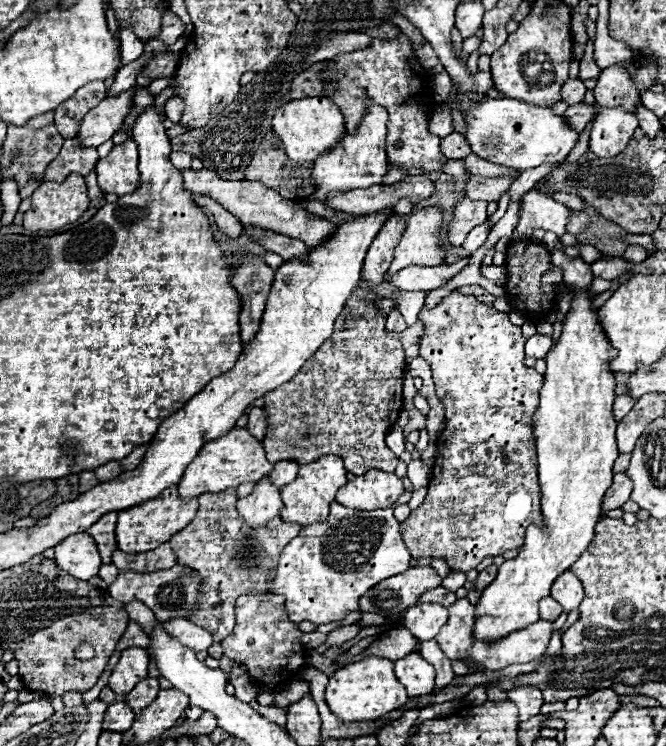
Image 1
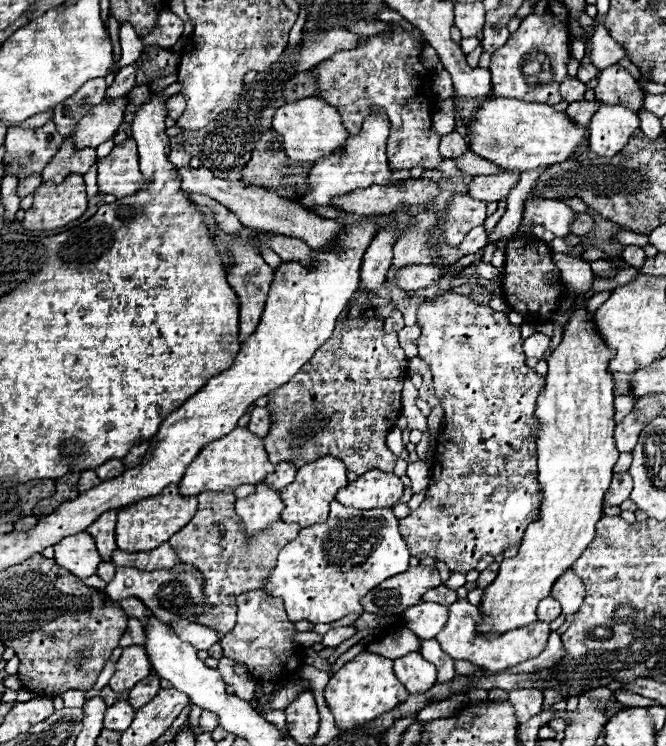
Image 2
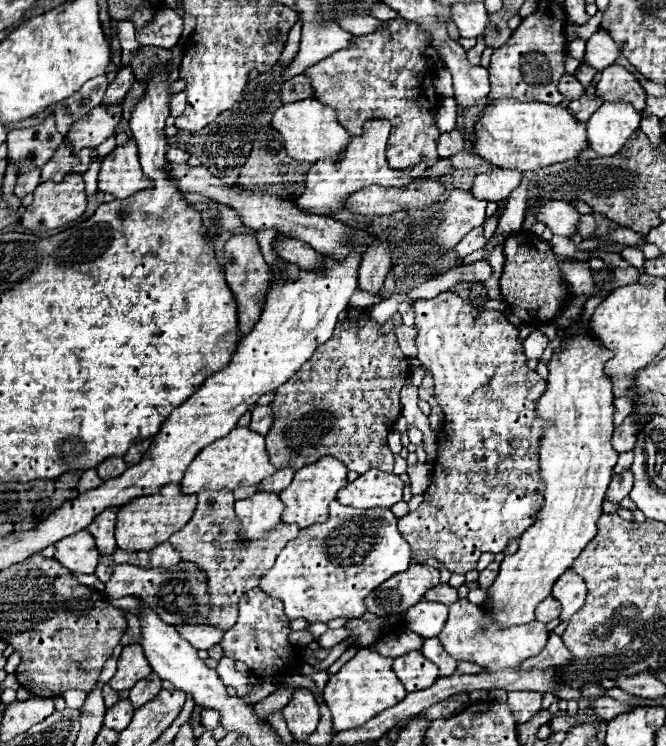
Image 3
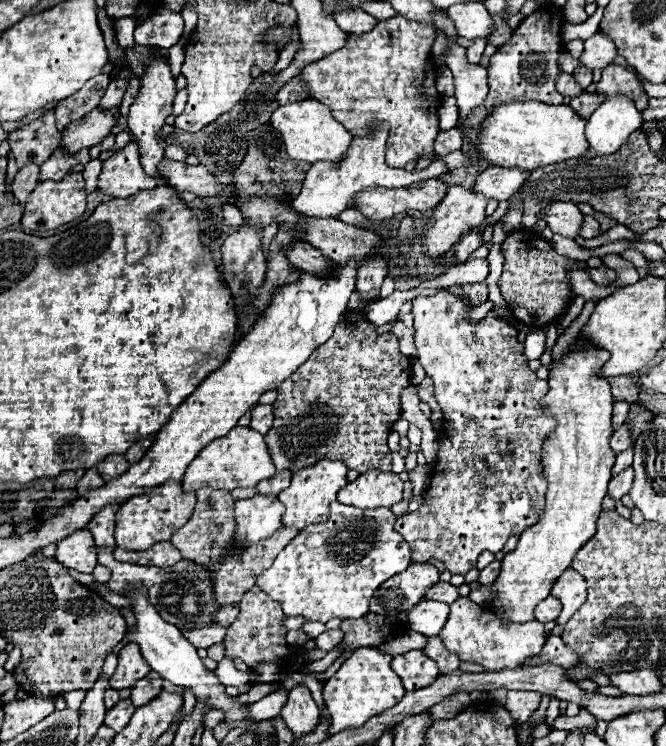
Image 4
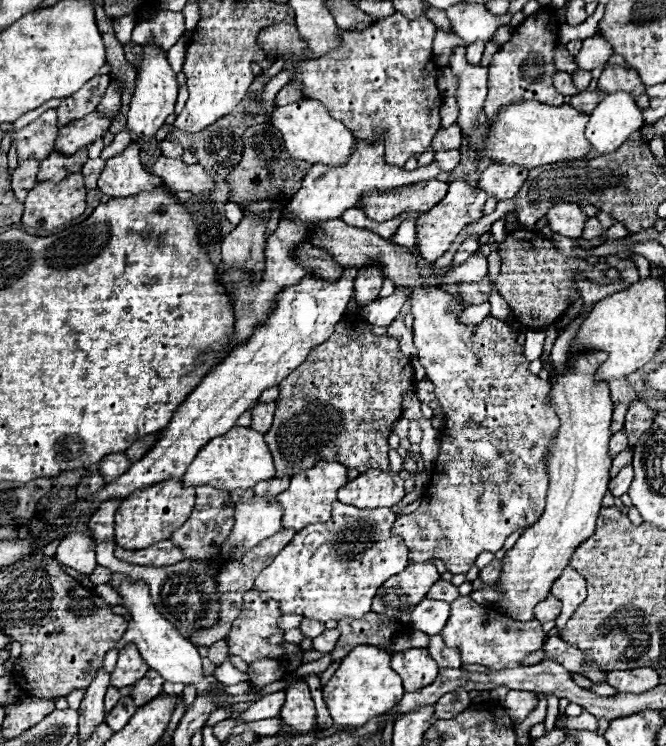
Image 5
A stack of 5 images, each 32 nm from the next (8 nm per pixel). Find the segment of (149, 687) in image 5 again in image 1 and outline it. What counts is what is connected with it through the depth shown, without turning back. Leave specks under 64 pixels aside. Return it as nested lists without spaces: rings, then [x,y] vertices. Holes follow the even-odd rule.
[[[146,678],[146,680],[138,682],[130,694],[126,694],[126,704],[134,710],[136,716],[140,716],[140,712],[150,702],[154,702],[154,698],[158,696],[158,692],[160,692],[158,680],[156,678]]]

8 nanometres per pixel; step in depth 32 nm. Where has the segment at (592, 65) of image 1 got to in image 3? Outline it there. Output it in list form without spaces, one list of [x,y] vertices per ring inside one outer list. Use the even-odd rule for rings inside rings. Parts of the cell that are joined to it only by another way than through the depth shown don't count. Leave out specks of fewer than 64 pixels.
[[[582,62],[582,64],[580,64],[580,68],[578,68],[578,72],[576,72],[576,78],[578,78],[584,86],[588,86],[588,84],[592,82],[594,74],[596,74],[596,70],[594,70],[592,66],[588,66],[586,62]]]

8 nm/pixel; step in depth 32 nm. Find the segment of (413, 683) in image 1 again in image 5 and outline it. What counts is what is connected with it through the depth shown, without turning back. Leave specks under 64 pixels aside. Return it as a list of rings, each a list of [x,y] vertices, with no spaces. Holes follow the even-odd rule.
[[[412,648],[392,656],[394,672],[404,680],[404,690],[420,690],[438,676],[436,662],[426,654],[424,648]]]

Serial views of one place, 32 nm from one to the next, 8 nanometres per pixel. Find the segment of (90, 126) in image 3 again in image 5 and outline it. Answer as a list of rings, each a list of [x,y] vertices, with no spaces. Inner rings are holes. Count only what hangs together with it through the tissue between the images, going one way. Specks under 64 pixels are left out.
[[[90,112],[82,120],[74,120],[58,130],[58,142],[56,150],[62,150],[62,154],[74,154],[80,148],[90,146],[98,138],[102,138],[116,116],[102,116],[98,112]]]

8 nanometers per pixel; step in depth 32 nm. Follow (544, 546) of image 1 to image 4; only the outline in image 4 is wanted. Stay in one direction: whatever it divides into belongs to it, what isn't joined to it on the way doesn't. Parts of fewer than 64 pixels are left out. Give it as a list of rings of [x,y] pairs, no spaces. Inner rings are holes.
[[[578,338],[570,344],[566,354],[560,360],[552,360],[550,364],[550,390],[542,398],[542,410],[556,420],[556,428],[548,434],[544,448],[542,448],[542,470],[544,478],[548,480],[546,490],[546,506],[540,514],[538,522],[524,530],[518,538],[518,546],[514,552],[506,554],[502,560],[502,570],[496,582],[490,586],[494,600],[488,602],[488,608],[502,620],[502,622],[516,622],[524,624],[534,620],[534,608],[546,596],[550,596],[552,584],[560,578],[564,570],[570,568],[570,562],[578,554],[578,550],[596,534],[596,522],[602,512],[602,500],[606,496],[608,482],[612,478],[610,470],[616,462],[616,454],[610,448],[612,436],[612,392],[610,382],[600,376],[604,362],[610,358],[610,352],[604,348],[594,346],[592,342],[578,342]]]

